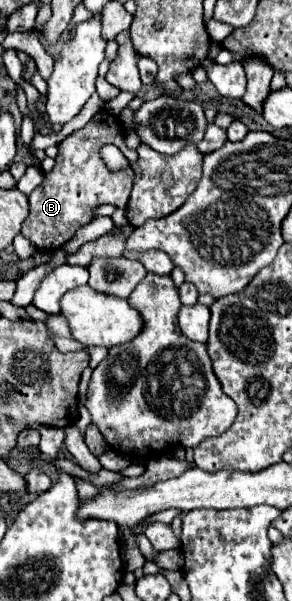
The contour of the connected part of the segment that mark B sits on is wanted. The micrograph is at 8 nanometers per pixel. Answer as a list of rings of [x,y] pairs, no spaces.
[[[100,110],[82,130],[72,132],[58,144],[56,166],[52,172],[44,174],[40,186],[28,196],[30,200],[30,214],[28,220],[22,224],[22,236],[26,236],[38,250],[56,250],[66,240],[74,236],[74,232],[92,220],[92,210],[100,204],[112,204],[116,208],[126,208],[130,192],[132,192],[132,178],[134,172],[130,166],[122,170],[108,170],[100,148],[106,144],[114,144],[122,150],[128,162],[136,162],[136,150],[130,150],[124,144],[124,126],[120,124],[118,116],[110,114],[108,110]]]

